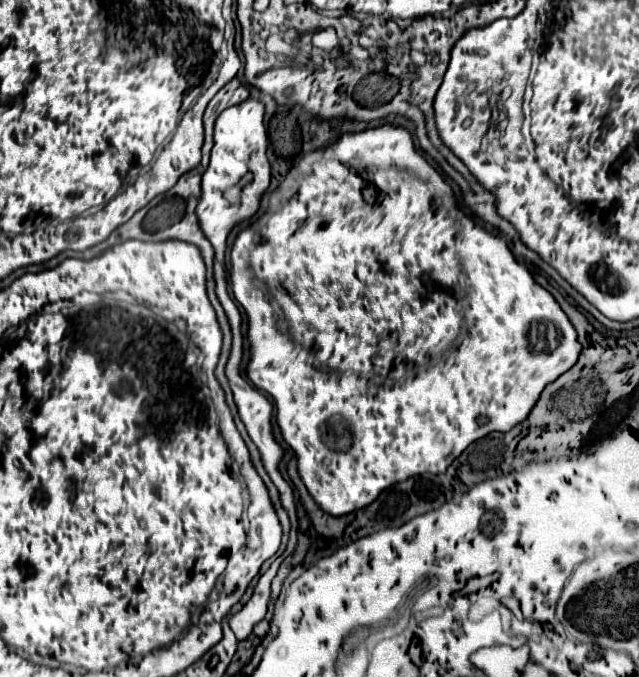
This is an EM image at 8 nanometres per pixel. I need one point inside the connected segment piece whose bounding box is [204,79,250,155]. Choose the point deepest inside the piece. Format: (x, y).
(233, 92)

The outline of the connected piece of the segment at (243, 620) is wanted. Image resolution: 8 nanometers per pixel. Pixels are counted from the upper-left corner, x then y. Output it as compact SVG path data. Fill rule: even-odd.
M270 567L258 581L256 589L254 589L254 595L250 597L250 601L238 611L232 615L230 619L230 629L234 631L236 639L238 641L244 641L256 623L260 623L266 615L266 605L268 605L268 599L270 599L270 581L274 579L278 567Z

